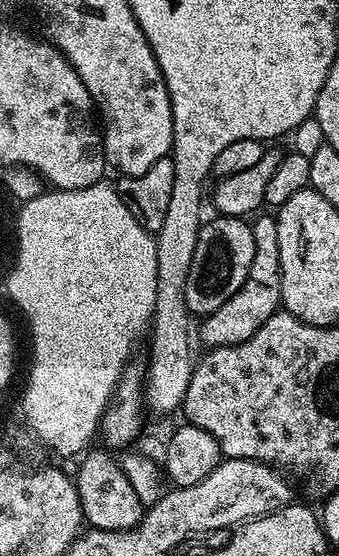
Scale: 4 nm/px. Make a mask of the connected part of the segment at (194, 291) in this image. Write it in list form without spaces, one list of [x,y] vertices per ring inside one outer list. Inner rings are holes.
[[[213,215],[213,220],[205,219],[200,226],[198,234],[198,246],[194,246],[194,262],[190,262],[190,274],[186,277],[186,306],[193,317],[203,318],[214,314],[214,310],[218,310],[218,306],[222,306],[222,302],[226,302],[226,298],[230,298],[242,286],[242,282],[246,282],[246,274],[250,274],[250,262],[254,262],[254,234],[252,233],[252,224],[247,219],[238,216],[221,216]]]

